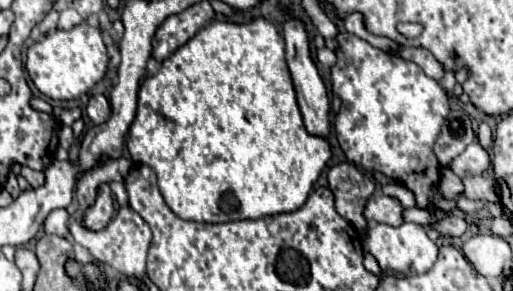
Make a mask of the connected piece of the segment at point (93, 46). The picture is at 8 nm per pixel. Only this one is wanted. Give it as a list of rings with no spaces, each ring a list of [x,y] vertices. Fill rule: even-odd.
[[[83,22],[67,32],[55,30],[35,42],[27,52],[25,68],[41,94],[53,100],[75,100],[81,94],[87,94],[105,76],[107,64],[109,56],[101,38],[101,30]]]

